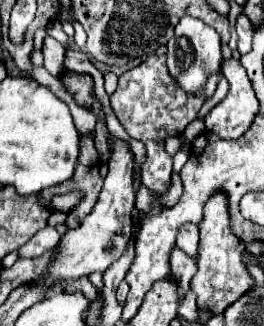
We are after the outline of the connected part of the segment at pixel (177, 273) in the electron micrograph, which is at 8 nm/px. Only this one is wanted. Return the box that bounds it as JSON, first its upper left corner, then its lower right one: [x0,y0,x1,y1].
[168,247,196,303]

